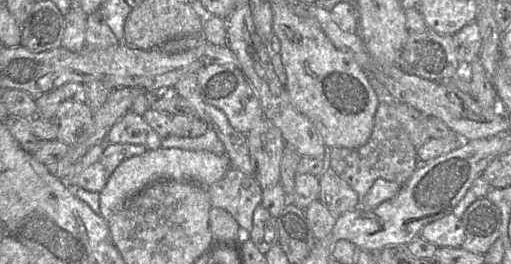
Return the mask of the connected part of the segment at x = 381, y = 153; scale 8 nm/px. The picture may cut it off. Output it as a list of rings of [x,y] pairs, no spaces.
[[[381,100],[374,116],[374,127],[369,140],[357,148],[332,147],[329,149],[329,167],[363,198],[379,179],[405,185],[419,166],[416,149],[407,132],[393,114],[393,109]]]

